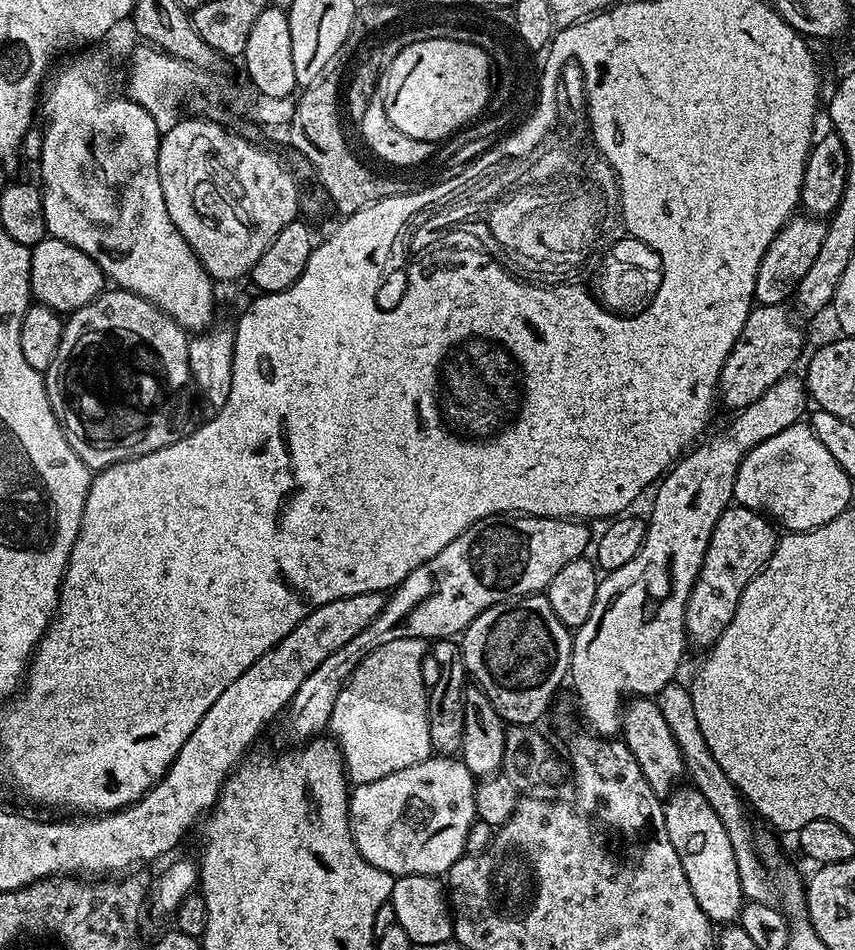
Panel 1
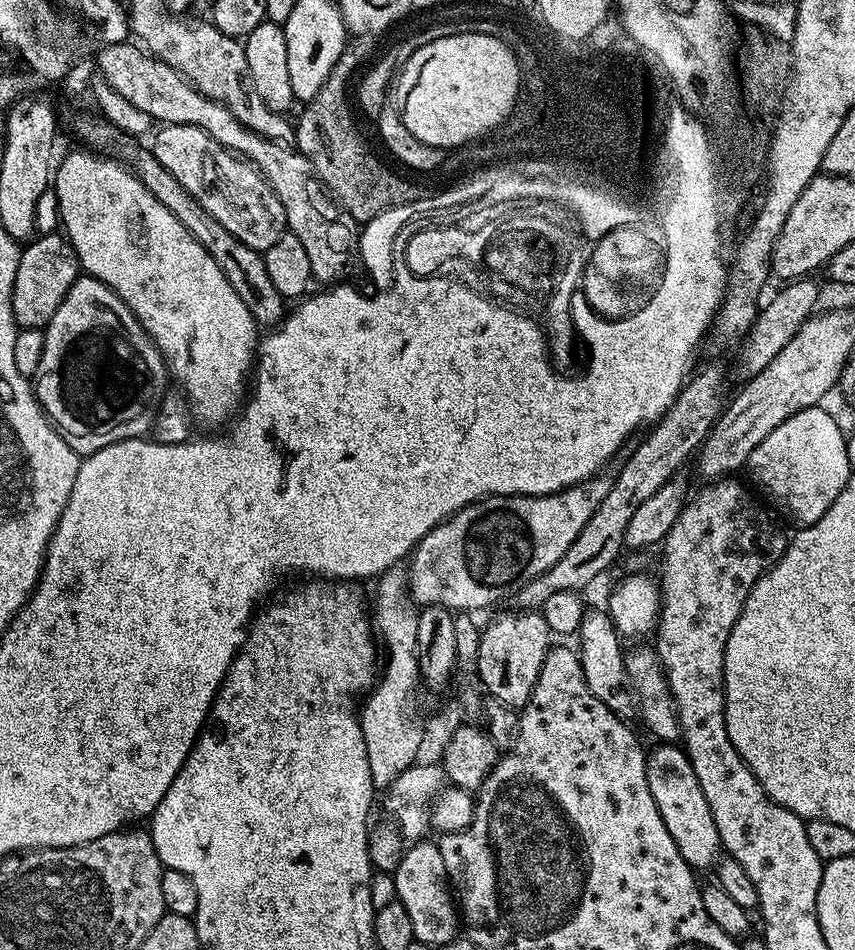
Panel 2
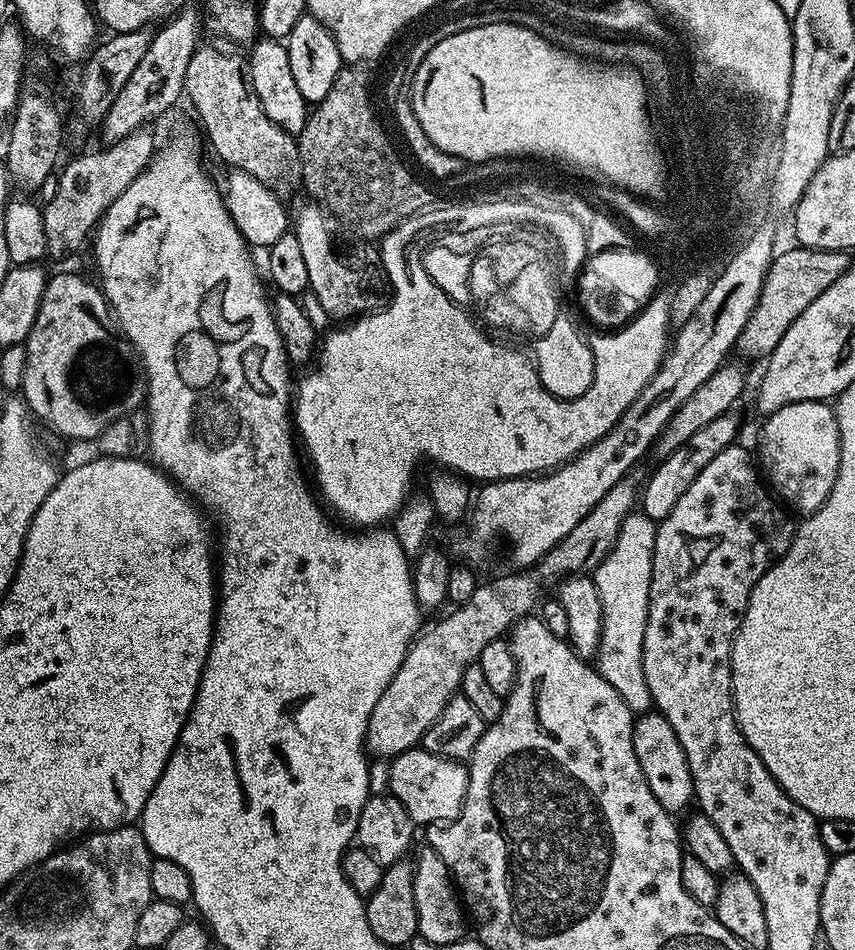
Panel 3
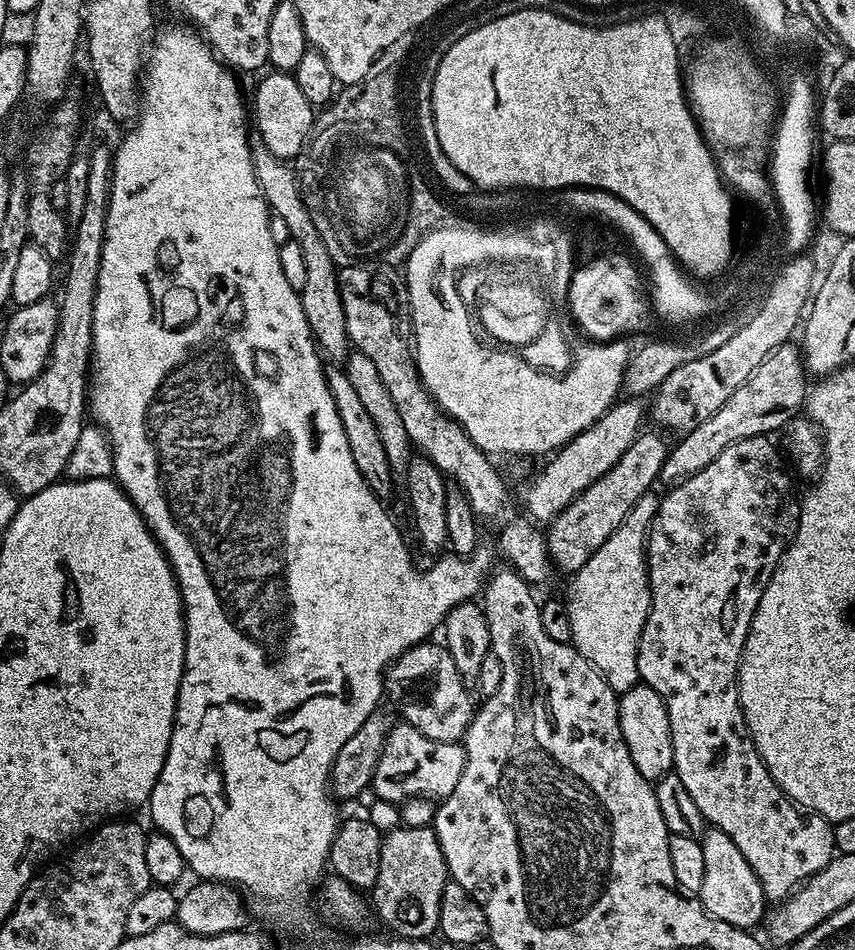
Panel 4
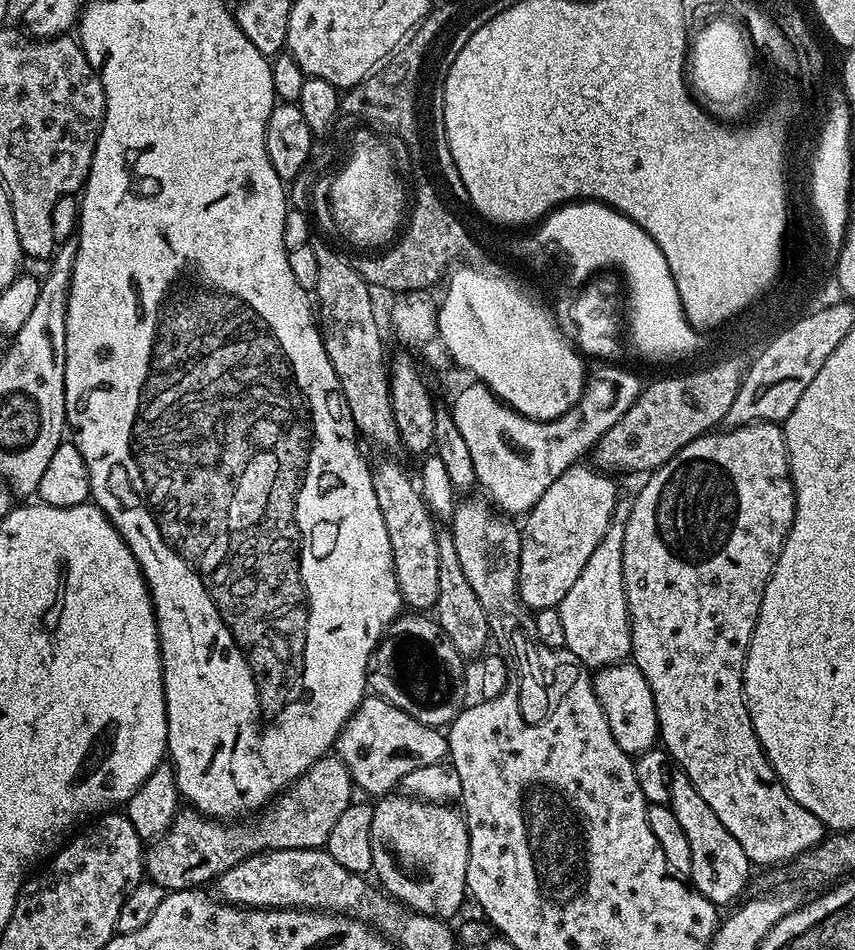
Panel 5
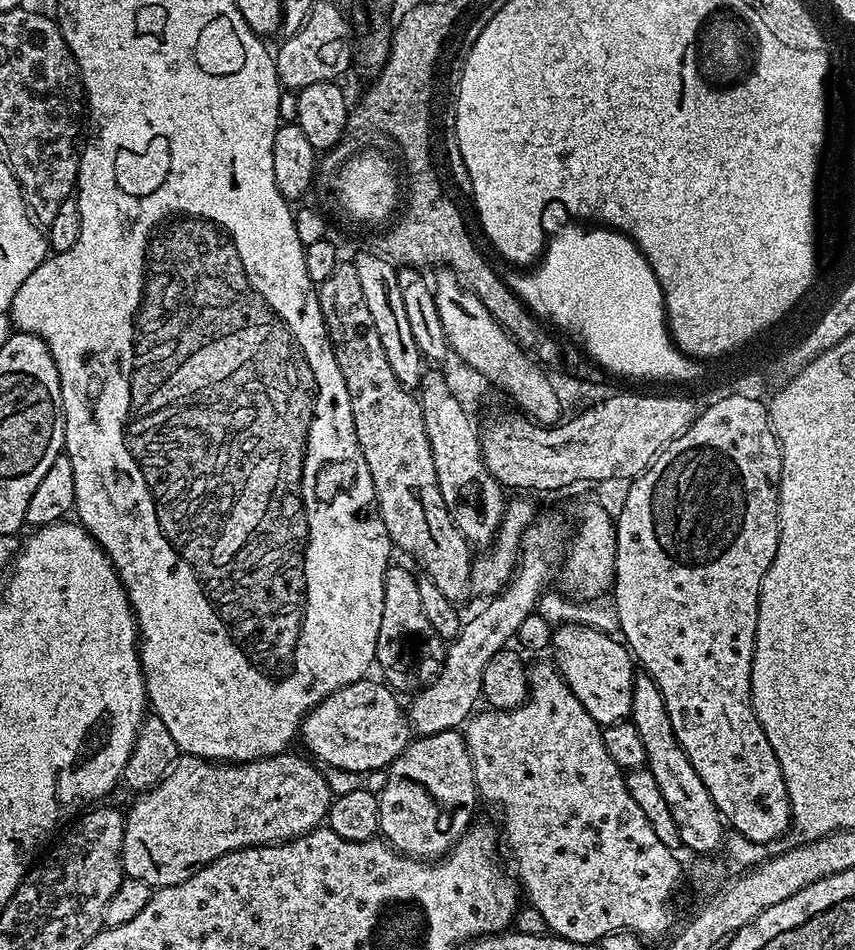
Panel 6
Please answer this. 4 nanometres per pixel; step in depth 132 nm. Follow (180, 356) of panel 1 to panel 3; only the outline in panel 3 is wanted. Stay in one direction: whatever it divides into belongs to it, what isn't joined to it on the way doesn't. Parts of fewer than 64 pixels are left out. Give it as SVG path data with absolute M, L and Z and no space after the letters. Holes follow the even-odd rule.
M60 272L49 275L48 285L42 294L42 302L38 306L38 318L34 318L34 326L30 330L27 340L23 343L26 350L26 374L22 385L22 399L28 405L28 411L37 421L45 420L50 427L56 432L61 432L64 436L69 436L72 440L92 440L95 441L102 434L102 430L106 430L106 426L110 426L110 422L125 419L129 414L135 413L136 408L145 403L146 400L146 380L142 375L142 365L140 358L136 354L136 349L123 332L120 331L115 316L112 315L112 307L108 305L108 299L99 283L83 280L76 272Z

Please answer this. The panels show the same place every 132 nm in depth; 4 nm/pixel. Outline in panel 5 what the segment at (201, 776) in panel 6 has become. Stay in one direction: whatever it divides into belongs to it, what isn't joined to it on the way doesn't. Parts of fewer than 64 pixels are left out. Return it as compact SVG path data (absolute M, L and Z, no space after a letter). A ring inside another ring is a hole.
M329 754L315 760L263 809L262 814L239 822L225 822L195 810L177 811L166 831L147 849L144 866L147 879L166 890L194 888L215 881L226 870L238 866L255 852L279 848L324 848L334 822L350 804L352 775L342 758ZM264 815L264 816L260 816ZM253 819L253 820L252 820ZM153 847L153 848L152 848Z

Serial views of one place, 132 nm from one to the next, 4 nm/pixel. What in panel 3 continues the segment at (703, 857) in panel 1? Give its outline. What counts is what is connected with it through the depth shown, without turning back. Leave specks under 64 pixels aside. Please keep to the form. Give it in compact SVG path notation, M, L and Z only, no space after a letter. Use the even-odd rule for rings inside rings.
M649 710L637 715L632 725L632 741L638 766L642 766L642 774L646 778L646 786L650 786L650 794L658 798L660 805L673 814L679 814L688 803L691 805L694 793L690 766L686 762L682 742L678 742L678 734L674 734L674 726L666 722L663 714Z

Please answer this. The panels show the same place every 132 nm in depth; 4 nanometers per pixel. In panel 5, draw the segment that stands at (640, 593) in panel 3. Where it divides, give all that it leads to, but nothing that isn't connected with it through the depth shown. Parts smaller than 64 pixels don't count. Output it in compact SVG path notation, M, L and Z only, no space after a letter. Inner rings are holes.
M617 499L610 526L606 534L602 534L602 542L594 546L594 554L590 554L582 574L578 574L574 586L570 586L570 591L559 606L566 633L564 647L573 652L589 670L627 661L632 651L632 627L622 574L622 538L626 538L626 522L631 509L631 499Z

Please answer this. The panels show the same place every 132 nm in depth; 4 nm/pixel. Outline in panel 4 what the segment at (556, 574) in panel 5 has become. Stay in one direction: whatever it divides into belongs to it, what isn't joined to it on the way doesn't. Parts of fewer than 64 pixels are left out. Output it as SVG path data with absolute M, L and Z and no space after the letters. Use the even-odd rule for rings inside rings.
M641 431L630 450L618 458L616 465L606 470L606 474L602 474L602 478L598 478L586 490L582 490L582 494L578 494L578 498L574 498L574 502L570 502L570 506L563 508L547 525L548 558L559 571L561 568L567 574L575 574L582 566L586 566L590 554L594 554L594 550L598 550L598 546L602 546L602 542L606 542L606 538L618 530L622 518L630 514L630 506L634 506L644 492L653 491L668 457L670 444L660 437L663 435L659 431L648 431Z

